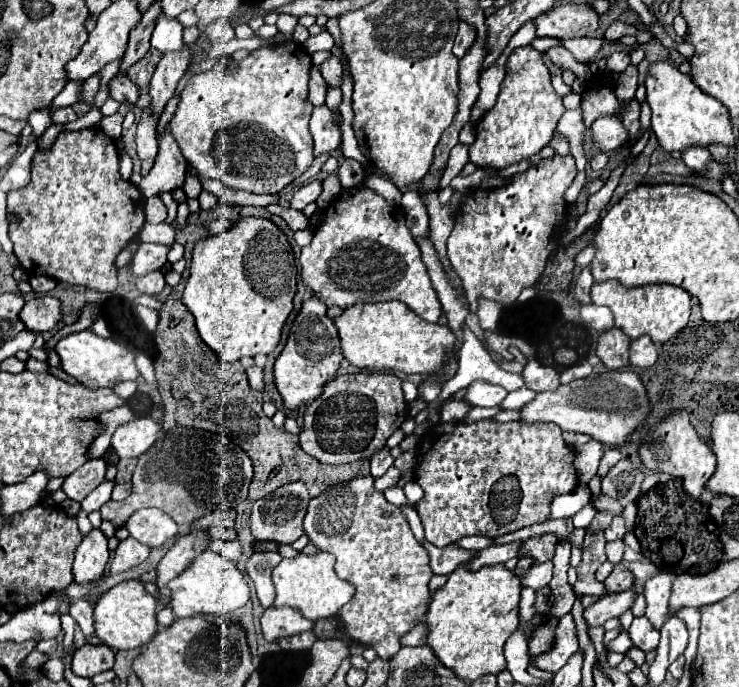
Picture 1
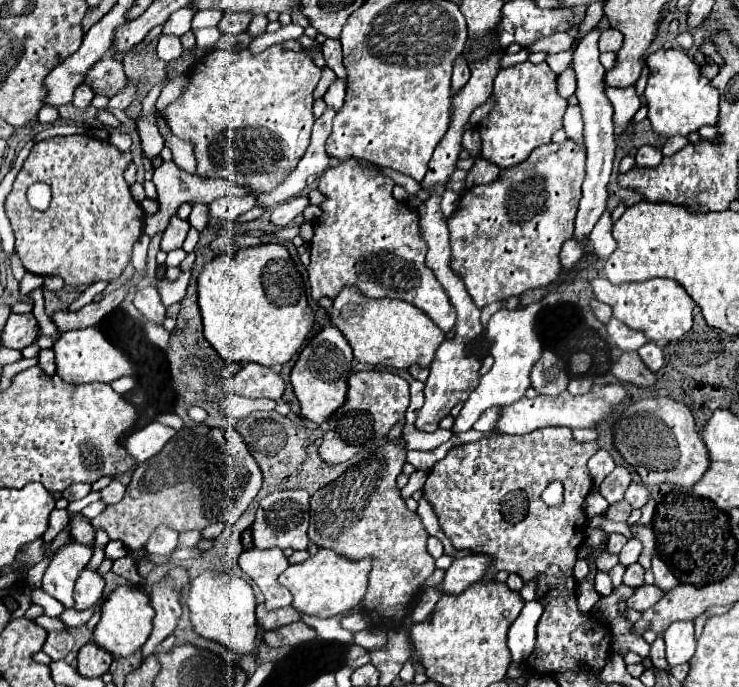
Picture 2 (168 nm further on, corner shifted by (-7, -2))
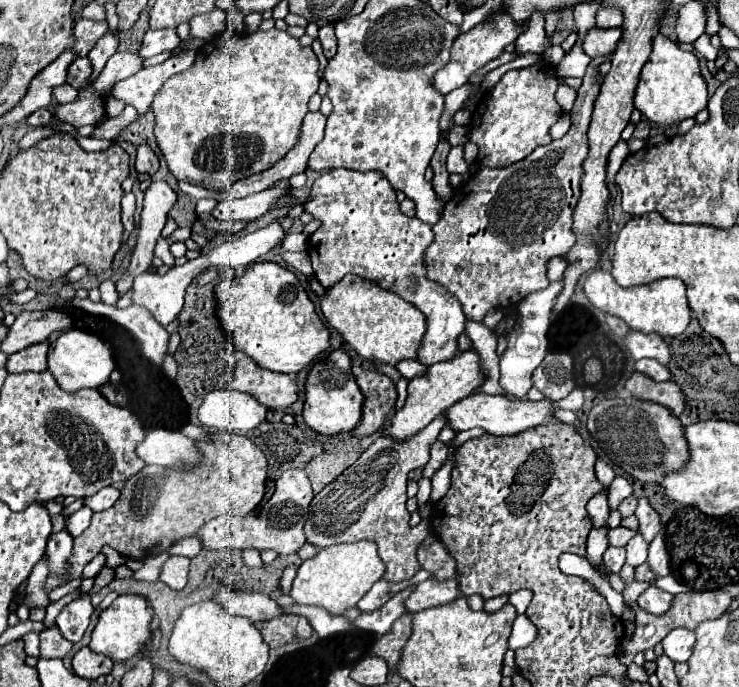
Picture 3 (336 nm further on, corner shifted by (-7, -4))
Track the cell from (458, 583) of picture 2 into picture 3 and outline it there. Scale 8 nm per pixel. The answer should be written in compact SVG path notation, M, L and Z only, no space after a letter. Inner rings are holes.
M457 578L437 582L437 580L425 580L415 586L415 590L409 594L409 598L403 602L407 612L415 614L433 606L441 606L447 602L453 602L459 596L459 584Z

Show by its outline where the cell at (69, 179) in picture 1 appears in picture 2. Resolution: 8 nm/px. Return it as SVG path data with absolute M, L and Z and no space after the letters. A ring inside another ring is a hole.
M83 134L55 136L31 148L31 154L23 162L23 168L13 182L13 190L5 200L5 214L15 234L15 252L19 254L27 272L39 276L59 276L65 280L65 284L71 286L89 286L101 280L113 282L123 274L131 262L133 244L143 234L145 222L145 212L141 204L131 196L129 184L123 178L129 162L131 154L117 150L109 142ZM33 182L47 182L53 188L53 200L45 212L33 210L27 204L25 192Z

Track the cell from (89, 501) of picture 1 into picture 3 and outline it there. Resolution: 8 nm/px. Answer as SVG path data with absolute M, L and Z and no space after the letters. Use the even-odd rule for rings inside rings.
M83 506L81 510L77 510L75 514L71 514L71 516L67 518L67 522L65 522L65 530L67 530L73 538L79 536L79 534L89 526L91 516L93 516L93 512L91 512L87 506Z

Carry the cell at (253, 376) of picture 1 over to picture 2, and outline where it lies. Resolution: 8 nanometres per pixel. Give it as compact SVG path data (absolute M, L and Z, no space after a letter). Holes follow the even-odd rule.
M247 364L233 378L235 394L243 394L245 398L268 398L279 400L285 386L279 372L259 364Z

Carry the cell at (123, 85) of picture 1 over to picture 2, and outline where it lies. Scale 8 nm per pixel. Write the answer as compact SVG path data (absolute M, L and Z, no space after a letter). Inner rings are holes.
M105 56L89 70L89 74L85 76L85 84L89 84L95 94L103 94L107 98L115 96L127 84L123 64L117 62L113 56Z

